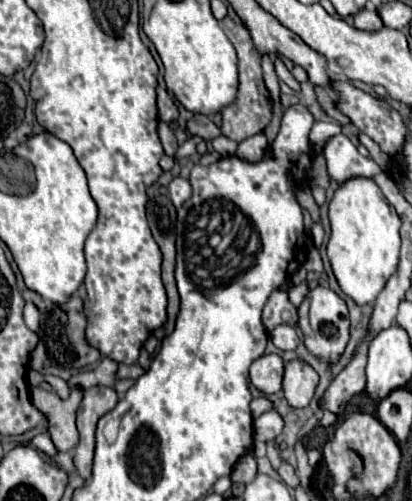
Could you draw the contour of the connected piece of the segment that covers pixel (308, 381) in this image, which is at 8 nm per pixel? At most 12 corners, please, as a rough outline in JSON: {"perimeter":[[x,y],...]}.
{"perimeter":[[296,359],[286,363],[282,389],[288,405],[310,405],[318,373]]}

